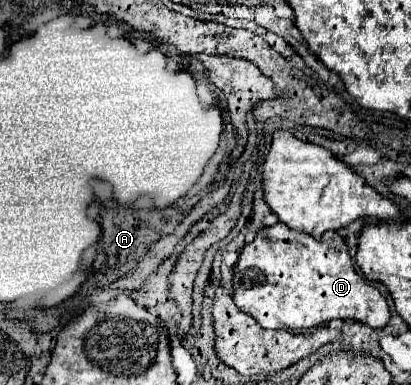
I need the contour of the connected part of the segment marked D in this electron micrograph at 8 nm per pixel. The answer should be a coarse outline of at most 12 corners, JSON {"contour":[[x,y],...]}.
{"contour":[[282,222],[242,248],[236,306],[262,328],[380,330],[384,294],[338,232]]}

